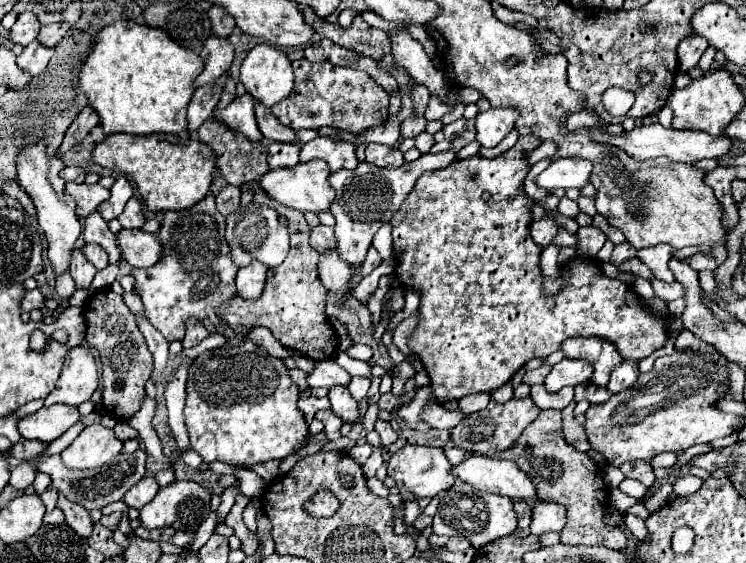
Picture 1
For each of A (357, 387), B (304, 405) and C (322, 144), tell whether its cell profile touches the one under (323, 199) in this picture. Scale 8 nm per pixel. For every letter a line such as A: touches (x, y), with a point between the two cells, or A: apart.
A: apart
B: apart
C: touches (318, 159)

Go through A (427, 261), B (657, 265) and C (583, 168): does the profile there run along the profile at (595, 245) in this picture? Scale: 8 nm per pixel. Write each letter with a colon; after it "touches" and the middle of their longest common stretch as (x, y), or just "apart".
A: touches (586, 257)
B: apart
C: apart

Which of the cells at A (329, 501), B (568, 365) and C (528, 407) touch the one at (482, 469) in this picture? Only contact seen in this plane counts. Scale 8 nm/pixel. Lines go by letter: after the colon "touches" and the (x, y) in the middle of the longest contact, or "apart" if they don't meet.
A: apart
B: apart
C: touches (479, 454)

